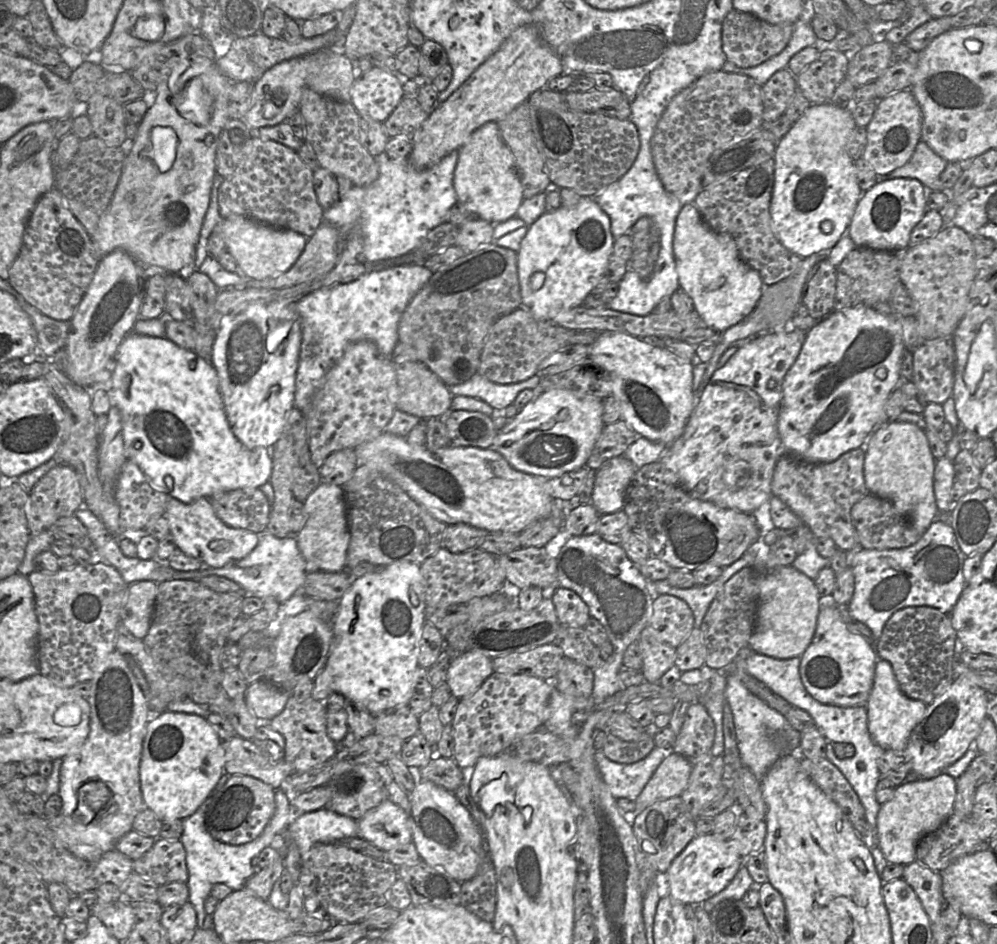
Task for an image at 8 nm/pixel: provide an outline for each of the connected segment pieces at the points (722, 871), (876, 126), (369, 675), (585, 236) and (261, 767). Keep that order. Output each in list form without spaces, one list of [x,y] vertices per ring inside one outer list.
[[[712,833],[696,835],[671,863],[662,885],[674,900],[698,905],[722,891],[735,877],[744,860],[731,840],[719,839]]]
[[[910,89],[901,90],[877,101],[873,118],[866,127],[867,145],[862,158],[878,176],[885,176],[904,166],[921,141],[922,112]]]
[[[395,562],[357,578],[340,599],[327,661],[314,679],[311,697],[325,701],[331,693],[337,692],[361,704],[372,715],[408,705],[419,667],[419,646],[425,622],[424,586],[419,564]]]
[[[581,197],[573,208],[543,213],[521,241],[517,252],[522,306],[539,320],[552,321],[560,312],[581,306],[604,275],[614,238],[610,219],[594,197]]]
[[[238,735],[223,741],[225,749],[224,772],[229,775],[245,775],[257,778],[275,791],[292,774],[292,766],[284,759],[273,761],[251,740]]]

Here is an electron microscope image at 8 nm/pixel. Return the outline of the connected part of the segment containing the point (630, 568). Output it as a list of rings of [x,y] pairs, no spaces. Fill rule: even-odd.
[[[596,533],[572,536],[561,548],[556,560],[558,585],[580,596],[588,606],[590,616],[604,627],[613,646],[611,657],[593,670],[592,698],[595,703],[601,703],[625,689],[619,673],[623,666],[623,655],[648,626],[654,598],[648,590],[648,580],[627,557],[621,545],[606,542]]]

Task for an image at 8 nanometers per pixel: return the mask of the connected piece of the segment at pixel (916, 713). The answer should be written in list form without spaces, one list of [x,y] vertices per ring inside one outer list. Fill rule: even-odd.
[[[878,659],[873,686],[865,703],[868,730],[876,744],[884,750],[903,752],[913,729],[923,718],[927,706],[920,700],[907,697],[899,687],[891,664]]]

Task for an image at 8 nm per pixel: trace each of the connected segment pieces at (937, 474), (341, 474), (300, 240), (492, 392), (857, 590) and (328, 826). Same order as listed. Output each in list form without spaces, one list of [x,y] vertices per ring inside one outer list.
[[[947,456],[936,460],[934,469],[934,494],[940,515],[949,514],[954,508],[952,488],[955,480],[953,461]]]
[[[346,448],[330,454],[319,468],[324,483],[344,485],[353,475],[359,462],[353,448]]]
[[[231,215],[218,224],[226,244],[226,251],[237,262],[242,273],[251,279],[276,277],[291,268],[302,253],[307,238],[293,230],[281,229],[242,215]]]
[[[477,372],[468,381],[448,388],[453,396],[481,399],[495,411],[499,411],[511,405],[521,391],[535,389],[540,380],[540,376],[534,375],[522,382],[499,384],[491,382]]]
[[[936,518],[921,538],[909,547],[885,550],[858,548],[849,554],[849,566],[853,571],[855,584],[853,597],[847,605],[848,612],[871,630],[875,641],[880,638],[888,619],[902,608],[930,606],[943,613],[951,613],[967,584],[963,576],[965,558],[953,528],[945,518]]]
[[[322,808],[313,812],[302,813],[299,817],[290,824],[286,831],[286,840],[292,841],[299,848],[302,856],[302,867],[303,867],[303,856],[311,849],[316,843],[337,843],[338,841],[345,838],[359,837],[358,821],[353,818],[338,814],[328,808]]]

